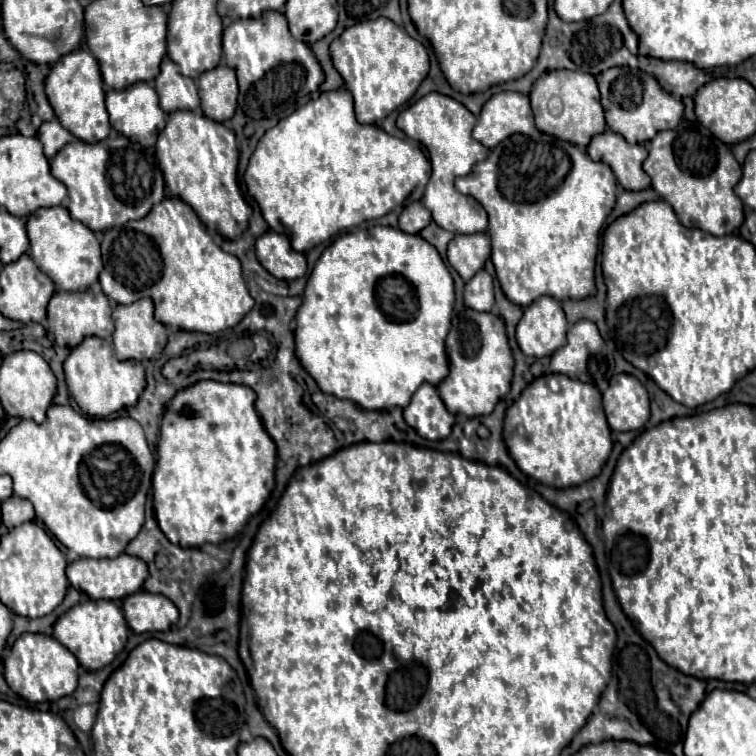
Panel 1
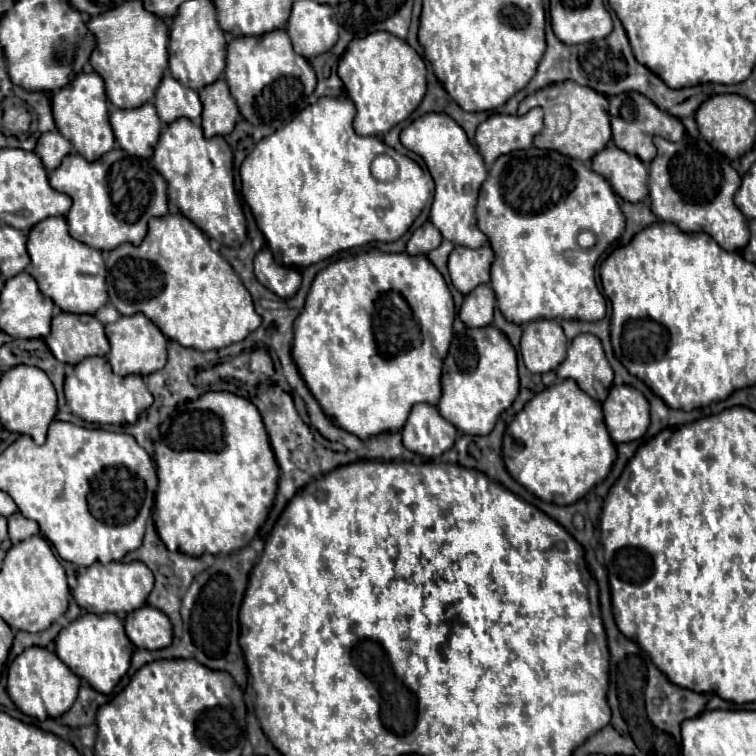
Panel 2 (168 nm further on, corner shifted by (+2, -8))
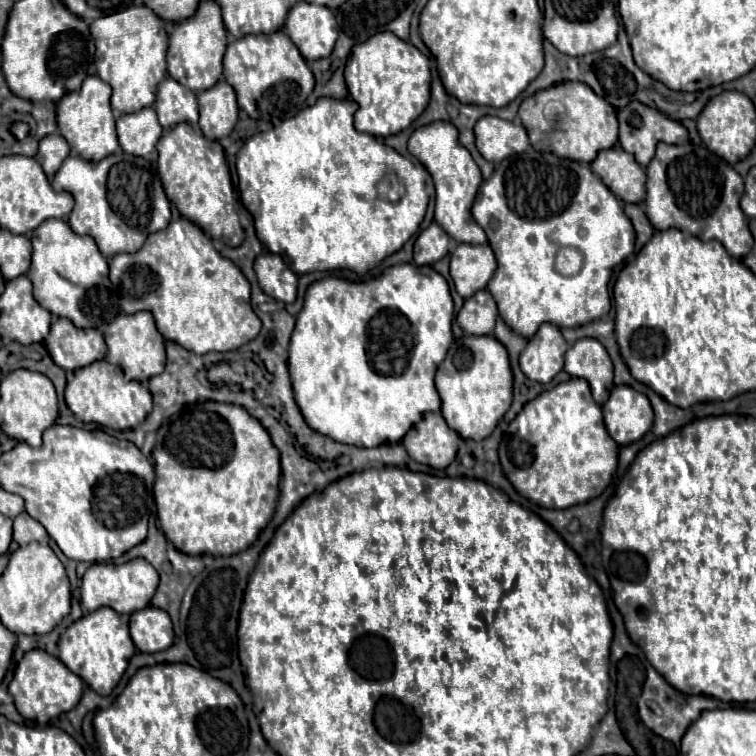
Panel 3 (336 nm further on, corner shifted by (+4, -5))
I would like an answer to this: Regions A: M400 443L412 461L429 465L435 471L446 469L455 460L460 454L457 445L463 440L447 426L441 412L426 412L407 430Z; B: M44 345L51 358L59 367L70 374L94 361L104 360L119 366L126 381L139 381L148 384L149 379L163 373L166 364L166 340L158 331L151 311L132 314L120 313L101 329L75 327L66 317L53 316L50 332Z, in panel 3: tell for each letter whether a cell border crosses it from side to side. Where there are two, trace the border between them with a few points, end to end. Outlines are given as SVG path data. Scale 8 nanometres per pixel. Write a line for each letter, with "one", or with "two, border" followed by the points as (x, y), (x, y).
A: one
B: two, border (102, 330), (106, 345), (104, 359)

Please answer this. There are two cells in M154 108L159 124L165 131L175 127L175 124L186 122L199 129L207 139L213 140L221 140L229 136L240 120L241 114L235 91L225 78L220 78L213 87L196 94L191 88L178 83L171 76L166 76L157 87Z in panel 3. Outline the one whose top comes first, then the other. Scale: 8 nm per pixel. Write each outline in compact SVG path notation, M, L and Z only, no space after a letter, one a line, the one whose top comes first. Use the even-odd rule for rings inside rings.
M166 76L159 83L154 108L159 124L165 131L181 122L189 123L199 129L197 94L171 76Z
M220 78L213 87L197 94L200 119L199 131L207 139L221 140L229 136L240 120L241 110L235 91L225 78Z

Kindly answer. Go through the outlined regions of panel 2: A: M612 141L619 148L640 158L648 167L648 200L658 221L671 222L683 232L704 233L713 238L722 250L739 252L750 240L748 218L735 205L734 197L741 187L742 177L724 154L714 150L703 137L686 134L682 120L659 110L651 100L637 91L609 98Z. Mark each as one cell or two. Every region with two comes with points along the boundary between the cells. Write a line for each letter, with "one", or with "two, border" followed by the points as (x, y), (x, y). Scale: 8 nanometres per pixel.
A: two, border (686, 135), (678, 141), (656, 135), (652, 139), (656, 151), (647, 166)

